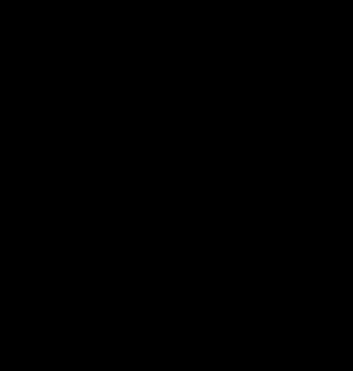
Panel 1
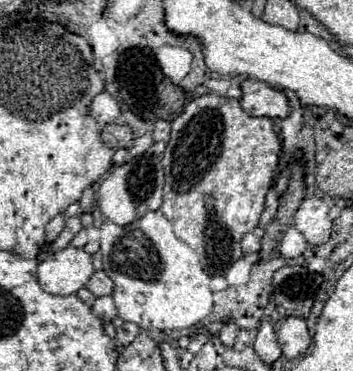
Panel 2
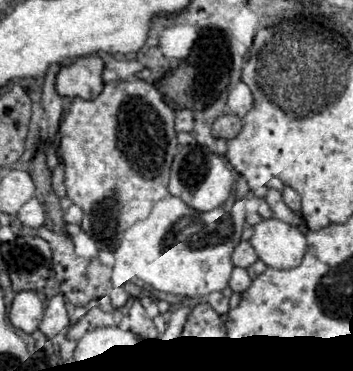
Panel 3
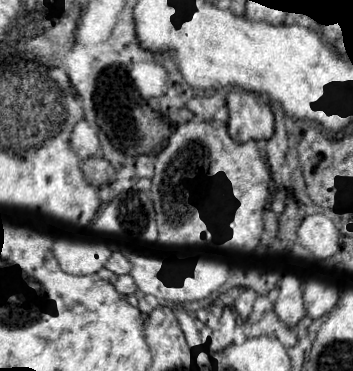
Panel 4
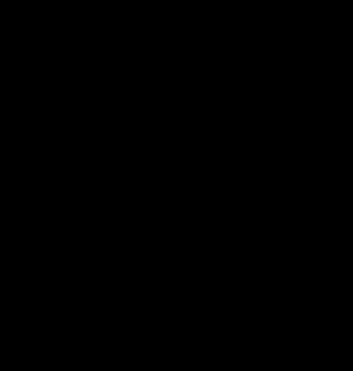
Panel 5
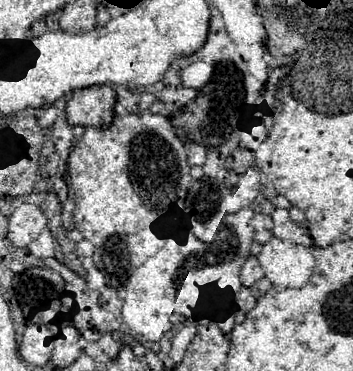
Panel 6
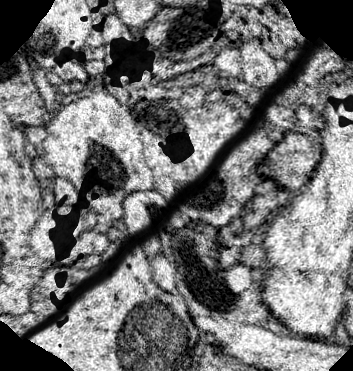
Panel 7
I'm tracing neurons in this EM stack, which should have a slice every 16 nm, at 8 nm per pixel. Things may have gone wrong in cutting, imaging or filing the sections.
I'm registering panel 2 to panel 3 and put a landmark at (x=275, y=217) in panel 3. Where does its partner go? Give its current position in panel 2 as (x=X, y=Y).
(x=69, y=246)

